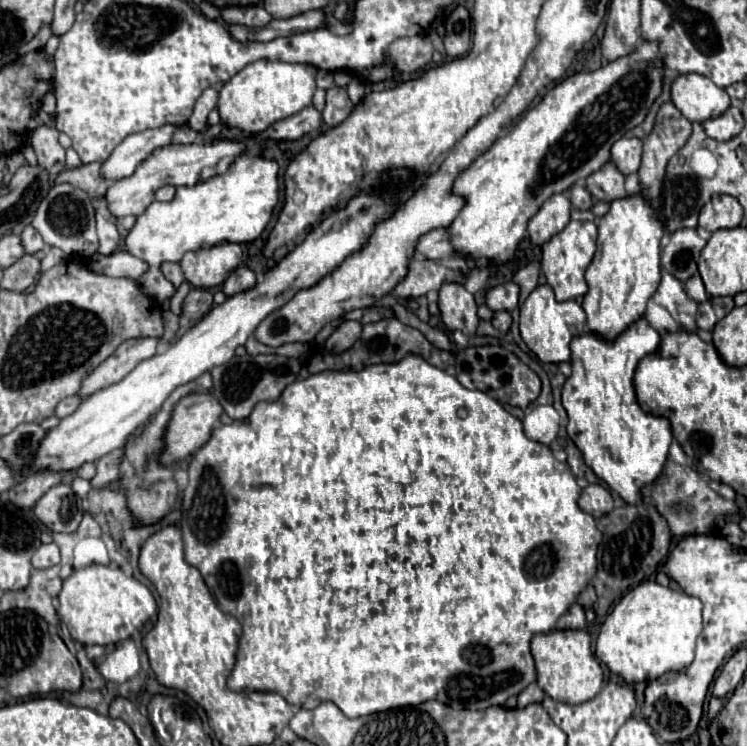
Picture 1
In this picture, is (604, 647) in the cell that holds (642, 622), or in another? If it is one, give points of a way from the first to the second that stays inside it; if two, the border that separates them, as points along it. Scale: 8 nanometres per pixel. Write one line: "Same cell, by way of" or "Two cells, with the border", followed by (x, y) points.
Same cell, by way of (623, 636), (605, 647)

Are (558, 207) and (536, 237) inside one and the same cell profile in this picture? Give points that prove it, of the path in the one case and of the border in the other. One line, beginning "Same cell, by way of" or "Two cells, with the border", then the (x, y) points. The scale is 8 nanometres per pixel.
Same cell, by way of (534, 226)

